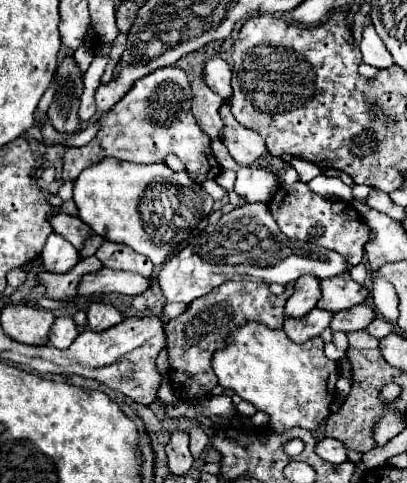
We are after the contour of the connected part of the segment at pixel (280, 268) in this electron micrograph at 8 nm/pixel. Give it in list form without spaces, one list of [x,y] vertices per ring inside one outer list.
[[[255,202],[237,206],[229,214],[223,214],[215,226],[207,226],[189,242],[185,250],[169,258],[155,278],[161,284],[167,302],[189,304],[227,280],[293,284],[303,274],[325,280],[347,272],[349,264],[345,258],[341,258],[341,254],[335,254],[335,250],[327,250],[313,242],[289,240],[281,234],[267,204]]]

